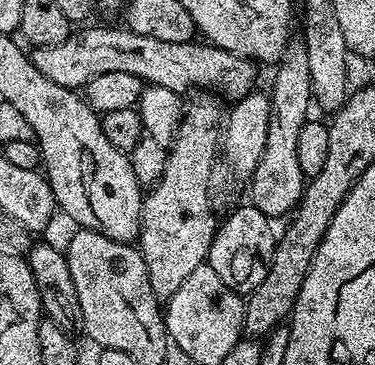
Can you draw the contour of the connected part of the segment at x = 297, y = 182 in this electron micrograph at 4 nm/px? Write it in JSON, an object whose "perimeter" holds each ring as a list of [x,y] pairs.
{"perimeter":[[[291,35],[290,41],[286,43],[286,48],[282,52],[281,60],[277,61],[274,72],[274,81],[268,87],[270,98],[270,117],[268,118],[268,140],[264,146],[264,154],[260,154],[260,162],[254,171],[254,177],[248,181],[250,188],[249,199],[254,207],[259,208],[262,213],[271,218],[283,216],[289,217],[294,209],[302,202],[302,190],[304,187],[304,177],[300,170],[299,159],[296,154],[296,142],[299,137],[300,128],[304,126],[311,115],[312,97],[310,95],[310,71],[308,70],[308,50],[306,42],[301,35]]]}

